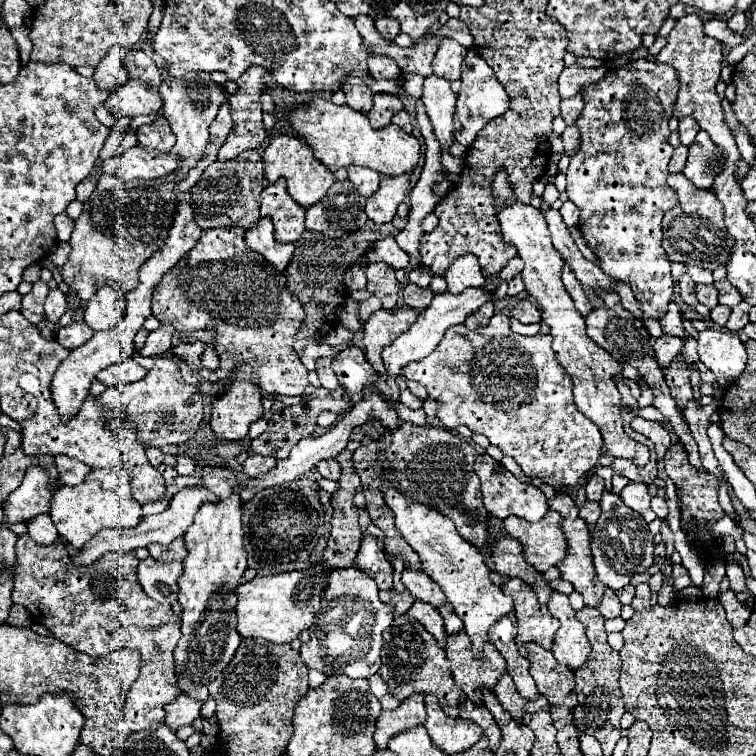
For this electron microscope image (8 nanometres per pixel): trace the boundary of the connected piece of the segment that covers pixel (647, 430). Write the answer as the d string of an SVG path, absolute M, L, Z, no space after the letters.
M633 418L631 422L631 428L643 436L647 436L653 444L655 444L655 452L657 452L657 460L659 460L659 476L665 474L663 470L663 456L667 452L667 448L671 446L671 436L669 432L659 424L659 422L649 422L649 420L643 420L643 418Z

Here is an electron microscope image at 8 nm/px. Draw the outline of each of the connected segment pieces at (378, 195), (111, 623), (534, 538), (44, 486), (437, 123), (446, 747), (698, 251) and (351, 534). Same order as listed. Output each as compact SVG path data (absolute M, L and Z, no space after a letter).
M409 174L401 176L381 176L381 186L375 192L375 196L367 198L365 210L367 216L377 222L391 222L395 218L395 208L405 200L409 192Z
M29 534L19 536L15 544L15 556L17 556L17 566L15 566L13 602L25 606L33 622L45 626L55 638L69 644L71 648L81 650L95 658L105 656L117 648L139 650L141 672L139 672L139 678L133 682L125 702L125 722L135 732L155 730L163 726L163 706L173 702L179 696L179 690L175 690L175 672L173 672L173 650L179 640L179 618L171 610L171 606L159 604L143 592L137 580L139 558L133 552L127 552L127 554L109 552L101 556L97 562L93 562L91 566L77 568L69 562L69 554L63 542L41 546Z
M549 510L539 522L527 522L517 516L509 516L505 522L505 530L519 540L523 546L525 560L537 570L545 572L563 560L565 554L565 538L563 530L559 530L559 514Z
M33 466L27 470L21 486L9 494L5 502L5 522L29 522L37 514L49 512L51 496L55 490L49 490L49 478L43 468Z
M427 76L421 100L433 122L435 136L439 138L441 148L449 148L453 144L453 110L457 100L457 96L451 92L449 80Z
M425 694L425 710L427 718L423 726L427 728L431 740L445 752L445 754L457 754L467 748L471 748L479 738L483 736L483 730L475 722L463 720L463 718L449 718L441 706L439 700L431 694Z
M669 174L669 186L679 196L679 206L683 212L669 212L663 216L663 248L671 262L681 262L685 266L705 266L713 268L715 264L727 264L731 252L731 236L727 234L723 216L725 210L717 196L711 190L697 188L683 174Z
M373 420L367 422L367 424L363 424L363 426L359 426L359 428L355 428L355 430L351 432L351 438L349 438L345 450L337 456L343 474L341 474L341 478L339 478L339 490L331 496L331 506L333 506L331 534L329 534L329 540L327 540L327 548L323 550L321 560L319 560L325 568L343 568L343 566L353 566L353 564L355 564L355 556L357 556L359 542L361 542L361 528L359 528L359 524L357 524L359 512L357 512L357 508L355 508L355 504L353 504L353 496L355 496L355 492L357 492L357 486L361 486L361 480L359 480L359 476L357 476L357 472L355 472L355 468L353 468L351 456L353 456L353 452L361 446L363 436L365 436L365 434L373 434L373 432L375 432Z

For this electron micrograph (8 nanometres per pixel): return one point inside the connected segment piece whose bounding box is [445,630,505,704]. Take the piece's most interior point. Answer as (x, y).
(471, 674)

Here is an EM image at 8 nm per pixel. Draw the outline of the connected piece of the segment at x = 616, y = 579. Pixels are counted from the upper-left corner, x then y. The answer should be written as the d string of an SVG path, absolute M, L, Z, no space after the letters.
M605 492L599 506L601 506L601 518L595 522L595 528L591 530L593 566L599 580L607 588L619 590L627 586L635 574L645 572L653 564L653 548L655 548L653 534L649 532L647 522L631 508L627 508L617 494Z

